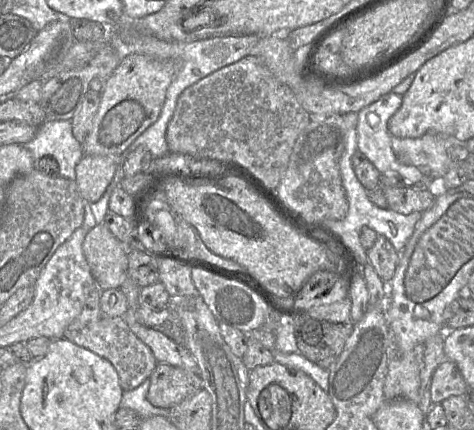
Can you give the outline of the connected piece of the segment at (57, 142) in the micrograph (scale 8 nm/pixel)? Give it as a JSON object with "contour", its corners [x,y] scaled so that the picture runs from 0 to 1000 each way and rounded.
{"contour":[[[97,279],[76,314],[46,335],[74,374],[101,363],[118,370],[124,412],[158,419],[158,391],[173,367],[173,335],[154,316],[146,279]]]}

